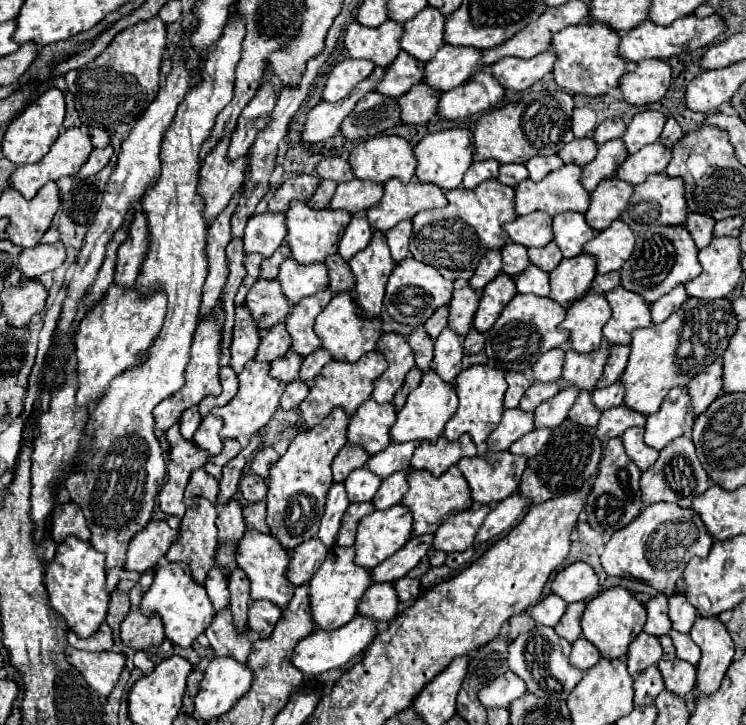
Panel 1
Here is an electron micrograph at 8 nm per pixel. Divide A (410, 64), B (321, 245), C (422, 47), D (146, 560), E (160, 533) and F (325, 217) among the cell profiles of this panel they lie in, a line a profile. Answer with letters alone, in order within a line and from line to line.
A
B F
C
D E

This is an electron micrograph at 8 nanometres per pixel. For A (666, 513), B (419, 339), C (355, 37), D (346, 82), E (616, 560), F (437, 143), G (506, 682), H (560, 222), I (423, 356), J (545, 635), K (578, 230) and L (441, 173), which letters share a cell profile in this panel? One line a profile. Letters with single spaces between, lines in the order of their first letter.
A E
B I
C
D
F L
G
H K
J

